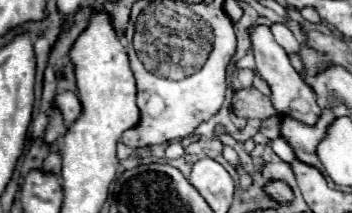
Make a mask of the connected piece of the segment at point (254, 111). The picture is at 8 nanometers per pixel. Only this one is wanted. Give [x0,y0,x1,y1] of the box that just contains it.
[232,86,274,120]

